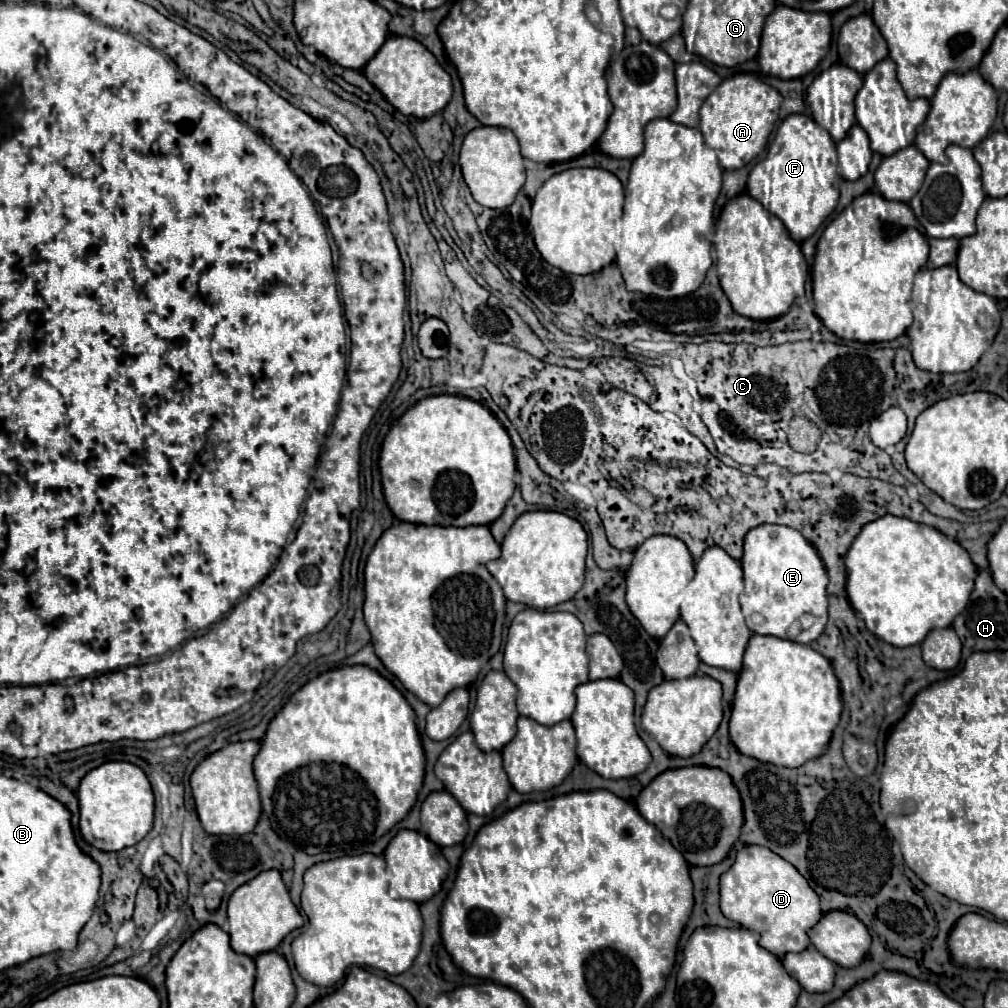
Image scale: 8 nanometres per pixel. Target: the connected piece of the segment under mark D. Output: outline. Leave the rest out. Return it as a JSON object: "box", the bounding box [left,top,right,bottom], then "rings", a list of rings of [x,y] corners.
{"box":[721,847,823,957],"rings":[[[743,847],[735,863],[721,875],[721,911],[727,919],[761,935],[761,947],[777,957],[809,947],[807,931],[823,917],[819,897],[807,879],[785,859],[767,847]]]}

